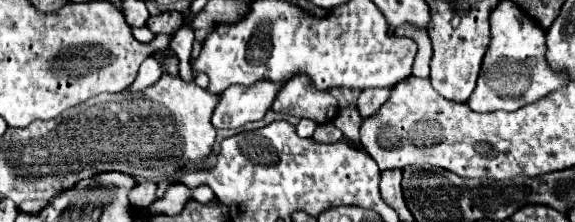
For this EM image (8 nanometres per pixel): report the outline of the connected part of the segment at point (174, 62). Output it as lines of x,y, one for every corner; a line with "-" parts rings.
161,53
161,55
153,55
153,57
159,59
159,63
161,63
161,67
163,67
165,73
177,75
177,67
179,67
177,55
173,55
173,53

